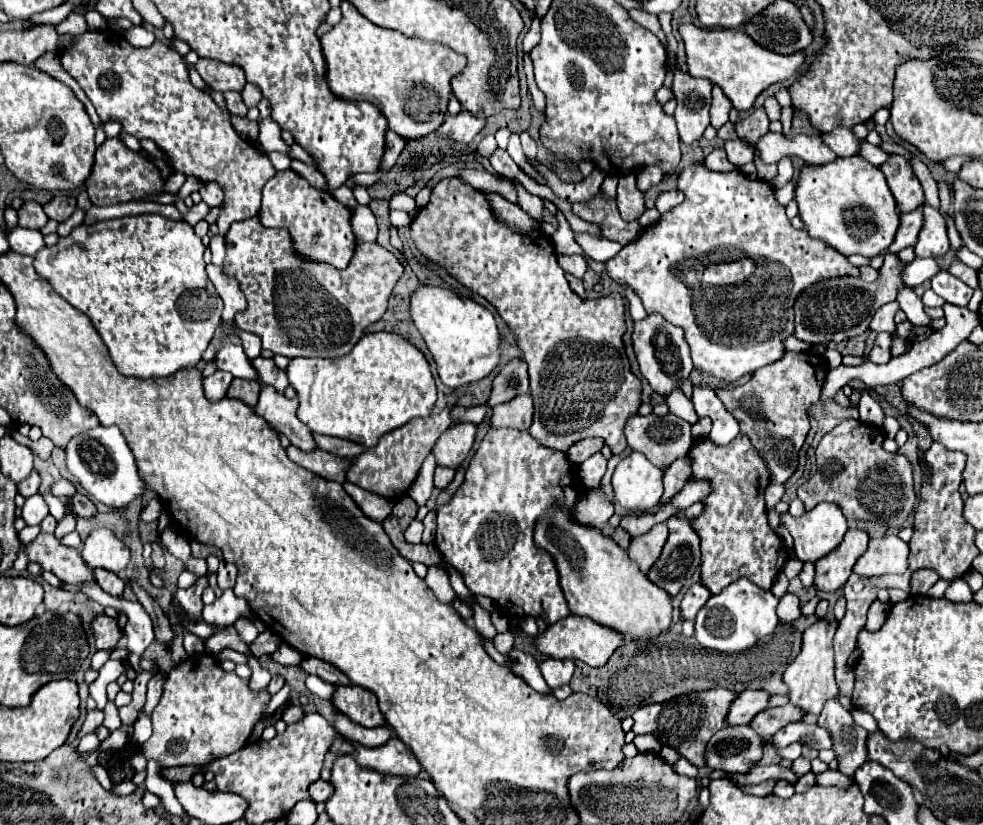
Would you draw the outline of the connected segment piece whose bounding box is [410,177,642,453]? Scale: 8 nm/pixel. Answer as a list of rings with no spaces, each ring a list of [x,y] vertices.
[[[456,177],[442,179],[434,187],[428,205],[410,223],[410,237],[424,259],[446,269],[458,283],[490,301],[508,329],[514,331],[518,349],[528,363],[530,395],[534,399],[534,423],[528,433],[542,445],[564,453],[576,439],[586,437],[600,437],[610,445],[612,453],[622,453],[626,449],[624,425],[628,417],[638,413],[642,403],[642,381],[632,373],[622,341],[626,333],[622,295],[610,293],[598,299],[580,299],[570,289],[556,261],[554,245],[542,229],[534,229],[528,235],[512,233],[492,217],[484,195]]]

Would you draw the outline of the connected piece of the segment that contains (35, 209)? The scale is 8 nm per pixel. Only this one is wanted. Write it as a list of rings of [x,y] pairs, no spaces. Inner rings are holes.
[[[24,201],[24,205],[18,209],[18,225],[26,229],[42,229],[48,223],[48,217],[40,203],[36,201]]]

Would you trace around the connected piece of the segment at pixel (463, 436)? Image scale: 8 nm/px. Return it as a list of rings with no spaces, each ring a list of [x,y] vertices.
[[[456,423],[456,425],[448,427],[432,449],[436,463],[440,467],[458,469],[462,465],[462,461],[466,459],[466,453],[470,453],[470,449],[474,445],[474,437],[476,437],[474,423]]]

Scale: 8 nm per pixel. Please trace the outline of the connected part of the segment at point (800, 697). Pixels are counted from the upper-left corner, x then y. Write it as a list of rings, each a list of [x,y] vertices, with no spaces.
[[[824,619],[810,625],[804,631],[802,653],[784,671],[782,679],[788,687],[788,699],[790,699],[792,705],[802,709],[806,715],[818,717],[824,703],[838,693],[838,687],[836,687],[836,681],[834,681],[834,653],[832,653],[834,631],[836,631],[836,623],[828,623]]]

